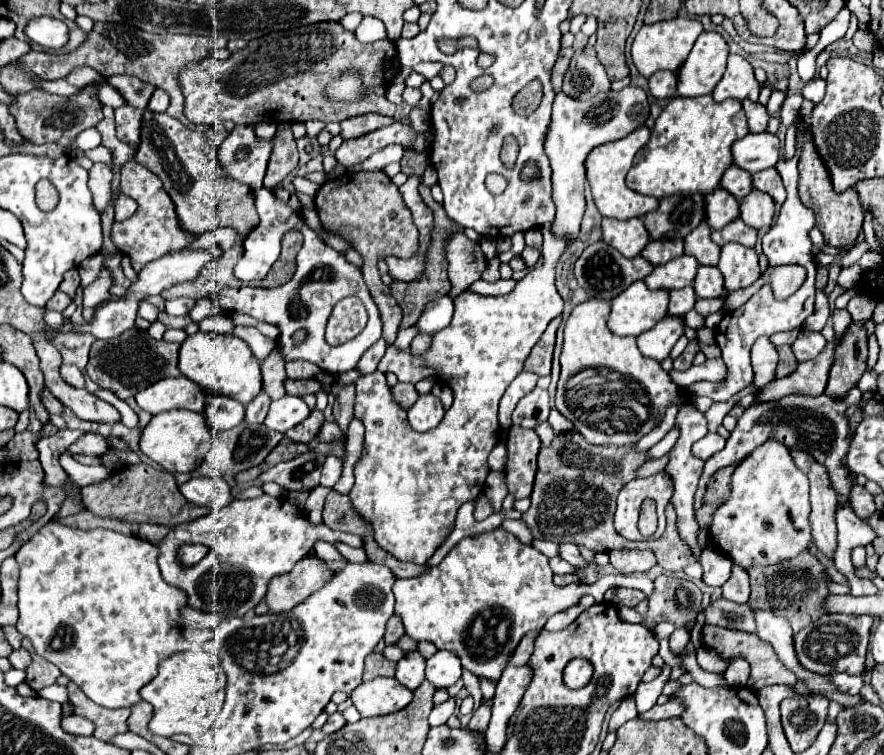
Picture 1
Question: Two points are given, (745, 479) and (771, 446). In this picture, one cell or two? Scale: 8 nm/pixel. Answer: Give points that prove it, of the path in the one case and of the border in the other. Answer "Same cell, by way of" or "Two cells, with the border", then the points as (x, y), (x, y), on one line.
Same cell, by way of (763, 466)

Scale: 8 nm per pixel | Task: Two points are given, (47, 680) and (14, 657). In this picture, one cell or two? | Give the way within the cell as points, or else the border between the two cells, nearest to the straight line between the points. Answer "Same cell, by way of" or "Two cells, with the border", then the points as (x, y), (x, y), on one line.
Two cells, with the border (22, 648), (28, 650), (31, 656), (31, 663), (29, 664), (29, 666), (27, 666), (27, 669), (25, 670)

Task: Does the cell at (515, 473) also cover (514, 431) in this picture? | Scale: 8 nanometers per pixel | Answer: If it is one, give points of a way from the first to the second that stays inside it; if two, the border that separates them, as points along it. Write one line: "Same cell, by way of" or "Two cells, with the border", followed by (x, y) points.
Same cell, by way of (522, 452)

